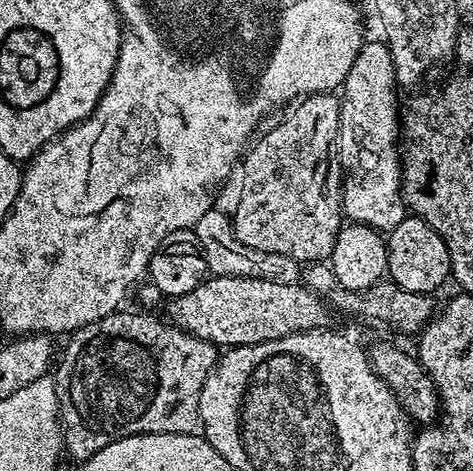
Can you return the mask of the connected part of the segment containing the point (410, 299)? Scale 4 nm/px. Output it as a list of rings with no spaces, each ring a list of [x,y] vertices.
[[[328,261],[308,263],[303,270],[303,282],[338,315],[341,313],[349,318],[362,318],[365,322],[374,322],[377,326],[386,326],[387,329],[398,330],[401,334],[420,335],[435,313],[435,305],[433,306],[432,302],[434,299],[430,295],[407,292],[391,280],[371,284],[371,288],[366,290],[343,288],[343,284],[339,284],[333,267]]]

